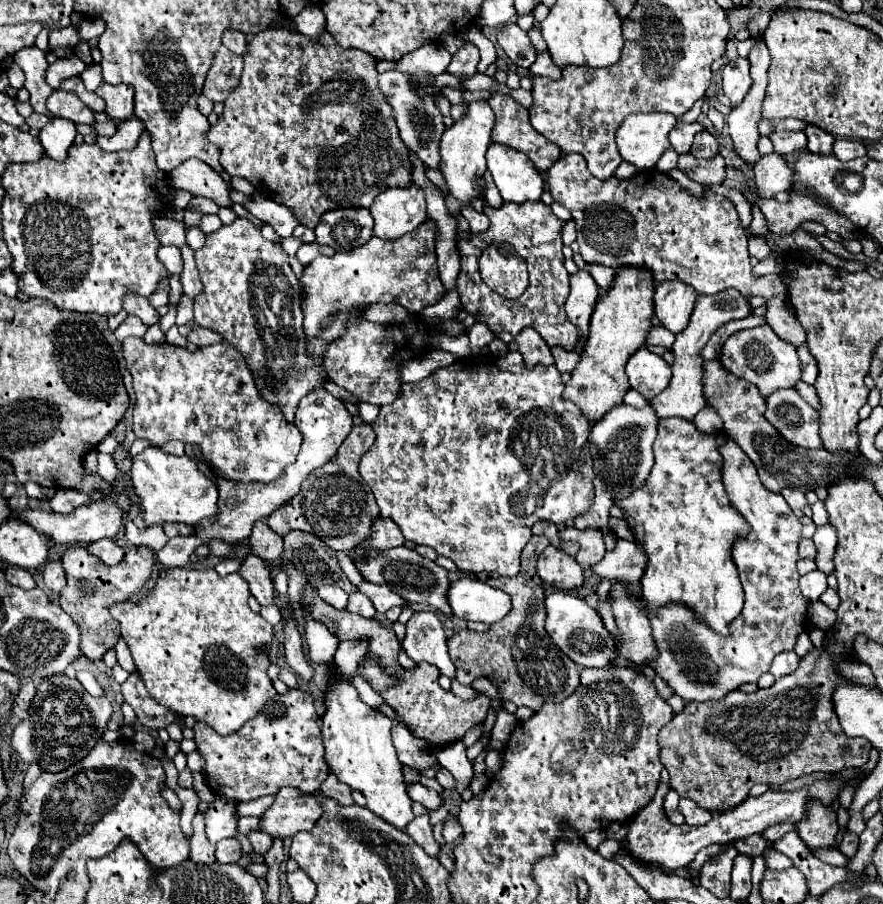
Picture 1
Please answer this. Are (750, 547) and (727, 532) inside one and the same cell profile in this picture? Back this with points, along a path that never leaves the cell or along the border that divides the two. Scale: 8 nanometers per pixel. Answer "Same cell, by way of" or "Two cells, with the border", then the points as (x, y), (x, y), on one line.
Two cells, with the border (742, 586), (736, 564), (732, 559), (732, 551), (734, 545), (747, 536), (750, 528), (746, 519), (738, 517), (737, 511), (732, 507), (726, 493)

